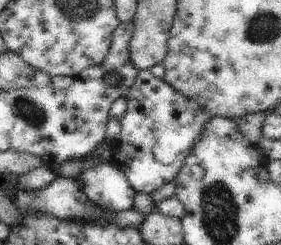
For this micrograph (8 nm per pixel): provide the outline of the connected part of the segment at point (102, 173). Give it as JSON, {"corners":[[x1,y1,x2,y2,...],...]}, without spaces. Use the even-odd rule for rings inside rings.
{"corners":[[111,163,86,169,76,181,91,201,108,211,130,210,139,197,130,186,126,174]]}

